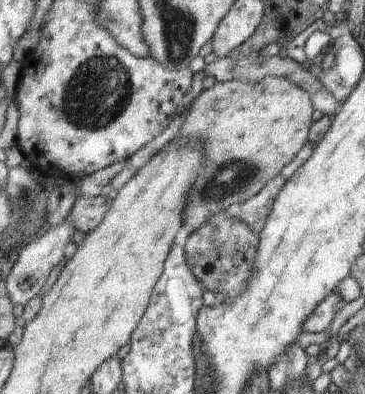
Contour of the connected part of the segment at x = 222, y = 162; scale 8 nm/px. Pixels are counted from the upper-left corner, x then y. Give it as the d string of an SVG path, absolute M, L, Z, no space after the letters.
M270 76L256 83L244 80L218 81L211 89L203 91L188 107L184 121L175 135L175 139L182 143L196 141L198 135L206 137L208 141L208 169L200 173L196 193L192 193L188 199L190 203L184 211L184 225L188 225L190 234L204 227L210 217L225 211L230 205L249 201L278 177L308 142L314 123L314 110L310 94L286 77Z

